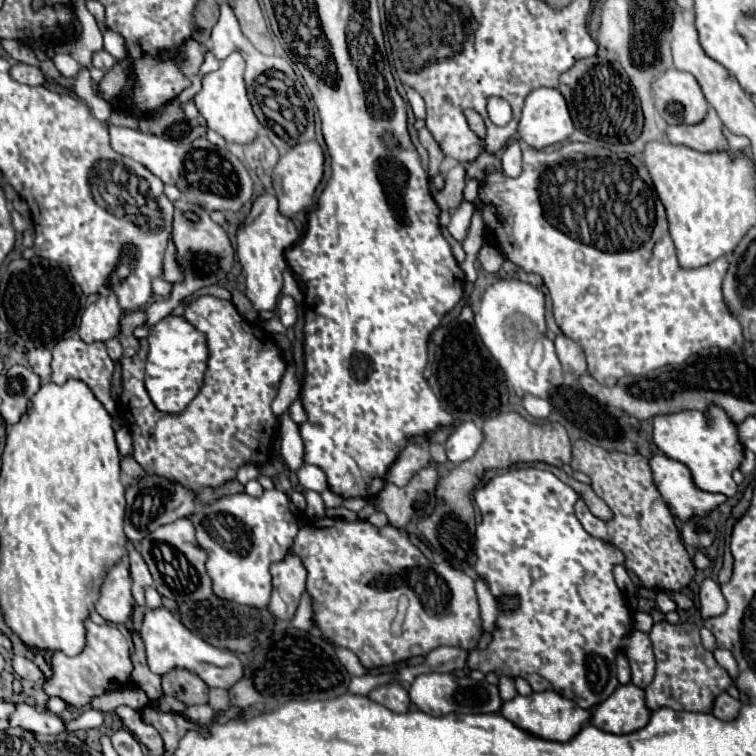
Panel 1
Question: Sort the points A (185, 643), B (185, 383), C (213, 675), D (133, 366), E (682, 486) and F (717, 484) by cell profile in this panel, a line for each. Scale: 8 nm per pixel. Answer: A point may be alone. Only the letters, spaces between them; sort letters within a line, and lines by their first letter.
A C
B
D
E
F

